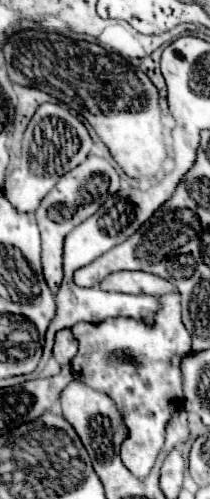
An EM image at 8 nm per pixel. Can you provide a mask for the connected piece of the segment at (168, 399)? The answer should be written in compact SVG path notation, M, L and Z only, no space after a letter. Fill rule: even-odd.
M177 294L161 296L161 314L157 314L153 326L145 326L143 322L131 318L109 318L99 324L77 324L73 326L73 336L79 340L79 352L73 358L71 366L81 382L91 386L93 390L105 392L117 404L117 410L129 428L129 438L121 446L121 458L125 466L137 476L145 478L165 440L165 424L171 414L177 410L179 402L183 404L183 390L181 390L181 360L191 352L189 342L191 334L185 330L181 322L181 304Z

